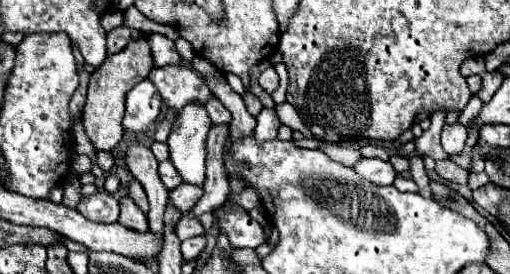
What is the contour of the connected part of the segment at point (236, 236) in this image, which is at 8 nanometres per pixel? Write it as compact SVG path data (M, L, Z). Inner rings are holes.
M218 208L218 218L220 230L228 234L234 248L258 248L268 242L264 228L256 220L252 220L246 210L228 212L224 208Z

